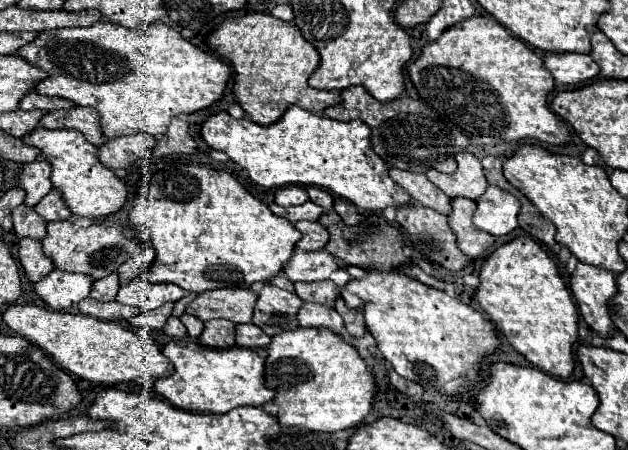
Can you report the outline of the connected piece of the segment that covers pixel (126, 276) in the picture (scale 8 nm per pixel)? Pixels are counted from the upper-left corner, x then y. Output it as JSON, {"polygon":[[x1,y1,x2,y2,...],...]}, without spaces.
{"polygon":[[146,247,142,249,142,253,134,255,130,261,126,261,118,273,120,273,120,285,128,285,132,279,136,279,138,275,142,275,146,271,146,267,150,267,150,263,154,263,154,249]]}

